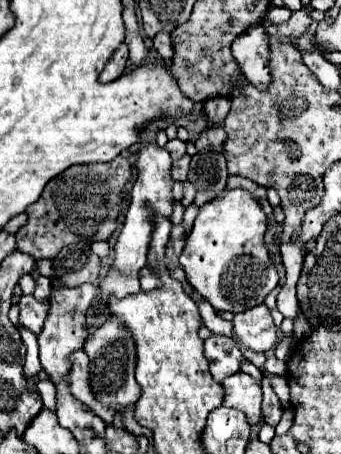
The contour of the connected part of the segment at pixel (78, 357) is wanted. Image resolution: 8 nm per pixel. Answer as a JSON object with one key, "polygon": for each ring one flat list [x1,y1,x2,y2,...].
{"polygon":[[76,351,72,355,72,373,68,375,70,379,70,389,72,389,72,395,82,401,84,405,88,405,102,421,106,423,112,423,116,411,110,409,110,407,104,407,96,401,92,389,90,389,90,377,88,377,88,355,84,351]]}

